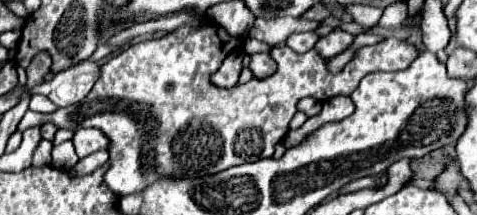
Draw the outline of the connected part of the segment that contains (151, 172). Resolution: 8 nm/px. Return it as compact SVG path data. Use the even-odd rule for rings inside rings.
M212 21L198 31L200 33L190 27L178 27L168 37L132 43L120 55L102 63L100 77L84 101L64 109L58 107L56 113L46 115L26 111L18 123L18 131L44 123L54 123L62 129L102 129L110 139L110 167L104 173L104 183L121 198L142 193L164 177L186 179L214 175L234 165L272 157L274 145L288 133L296 103L302 97L312 95L318 101L326 101L336 95L350 95L364 75L380 69L400 71L418 57L414 45L402 39L384 39L376 45L360 47L354 59L346 63L338 75L332 75L314 49L296 53L288 45L276 45L270 53L252 55L250 69L254 77L260 79L222 89L216 87L210 77L226 55L237 50L240 39L228 35Z

